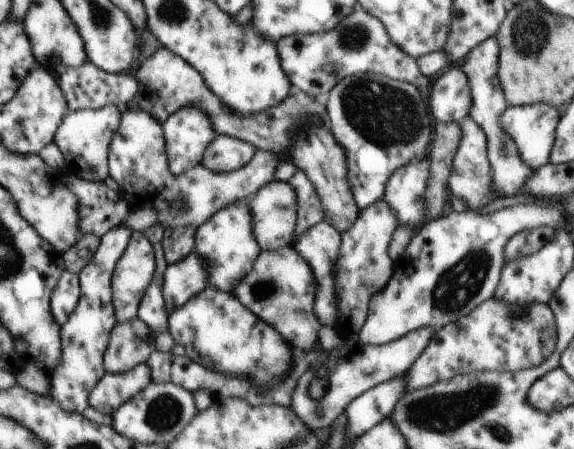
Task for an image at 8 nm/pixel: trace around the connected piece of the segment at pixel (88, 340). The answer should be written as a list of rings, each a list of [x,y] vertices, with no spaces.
[[[118,225],[101,236],[99,248],[90,263],[79,274],[81,284],[81,297],[74,312],[62,325],[62,361],[49,373],[49,396],[55,400],[65,411],[71,413],[84,413],[89,405],[92,389],[102,381],[107,373],[104,368],[105,355],[110,333],[118,324],[115,314],[114,291],[111,287],[113,272],[126,250],[134,231],[125,225]]]

